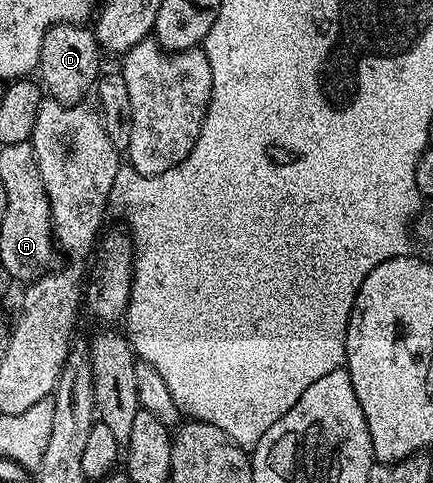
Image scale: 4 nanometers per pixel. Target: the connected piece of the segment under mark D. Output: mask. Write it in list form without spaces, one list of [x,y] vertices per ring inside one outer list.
[[[57,23],[47,29],[44,41],[40,41],[36,75],[49,98],[55,99],[57,103],[78,105],[85,100],[82,98],[89,91],[91,94],[95,90],[99,74],[103,70],[102,58],[104,55],[99,48],[98,38],[89,26],[80,23]]]

